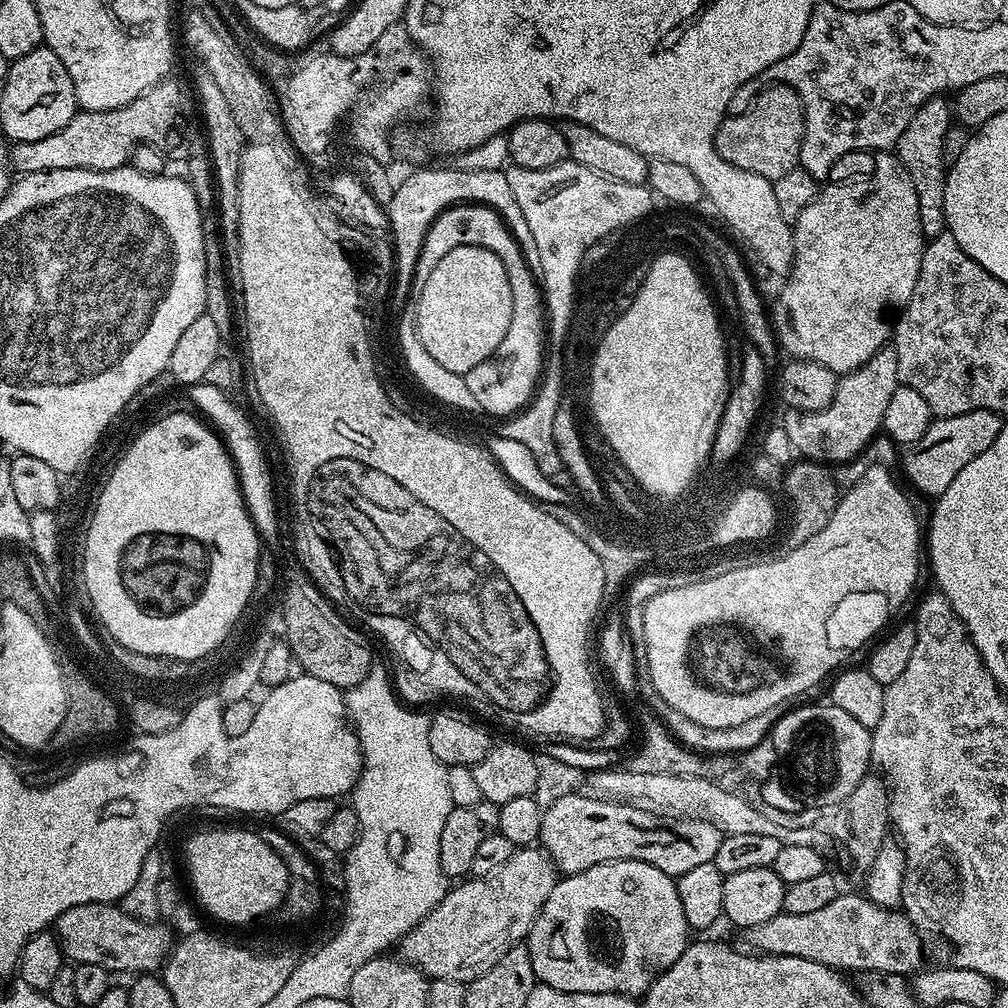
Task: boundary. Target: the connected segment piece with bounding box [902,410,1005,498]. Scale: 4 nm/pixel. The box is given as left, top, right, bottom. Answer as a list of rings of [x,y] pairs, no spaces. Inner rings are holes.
[[[970,410],[966,414],[933,419],[926,434],[922,434],[918,442],[907,445],[905,452],[908,453],[905,456],[903,453],[902,464],[904,460],[904,472],[908,475],[909,482],[929,498],[942,495],[946,486],[950,486],[950,482],[958,478],[959,472],[968,463],[974,462],[978,454],[986,454],[986,450],[990,450],[1004,423],[1001,413],[990,410]]]

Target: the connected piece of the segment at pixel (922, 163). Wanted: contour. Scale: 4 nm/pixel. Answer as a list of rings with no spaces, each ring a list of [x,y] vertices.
[[[935,96],[927,100],[906,122],[906,130],[894,145],[894,155],[906,166],[906,174],[910,174],[910,182],[914,182],[914,194],[918,194],[918,218],[925,237],[931,238],[942,234],[947,229],[946,222],[946,181],[948,174],[944,162],[942,142],[946,142],[946,130],[953,127],[954,108],[947,104],[944,96]]]

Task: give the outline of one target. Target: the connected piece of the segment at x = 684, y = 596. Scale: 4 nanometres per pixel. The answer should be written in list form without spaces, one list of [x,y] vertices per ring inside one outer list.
[[[870,471],[864,480],[861,480],[856,491],[844,500],[844,504],[836,506],[824,527],[801,539],[801,544],[790,549],[785,556],[780,556],[777,560],[764,560],[761,564],[748,564],[745,568],[729,567],[718,576],[694,582],[690,586],[682,586],[681,589],[668,589],[664,593],[655,594],[645,602],[645,636],[642,649],[644,660],[648,663],[648,676],[652,679],[652,688],[665,700],[663,703],[703,728],[729,728],[742,726],[742,722],[758,718],[758,714],[766,714],[770,706],[795,701],[798,694],[820,686],[824,679],[827,681],[851,652],[858,651],[907,602],[908,595],[916,584],[916,575],[920,572],[920,556],[922,560],[922,524],[920,528],[919,522],[916,521],[916,512],[912,509],[907,494],[896,485],[897,482],[895,475],[886,477],[884,472]]]

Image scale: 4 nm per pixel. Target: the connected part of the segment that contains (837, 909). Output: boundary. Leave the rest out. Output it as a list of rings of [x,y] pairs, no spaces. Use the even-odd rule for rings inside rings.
[[[863,894],[838,895],[830,906],[822,906],[822,910],[810,914],[783,911],[770,918],[770,922],[762,922],[762,926],[743,929],[742,936],[753,953],[810,958],[810,962],[825,964],[848,974],[889,972],[907,977],[926,960],[920,936],[903,911],[878,906]]]

